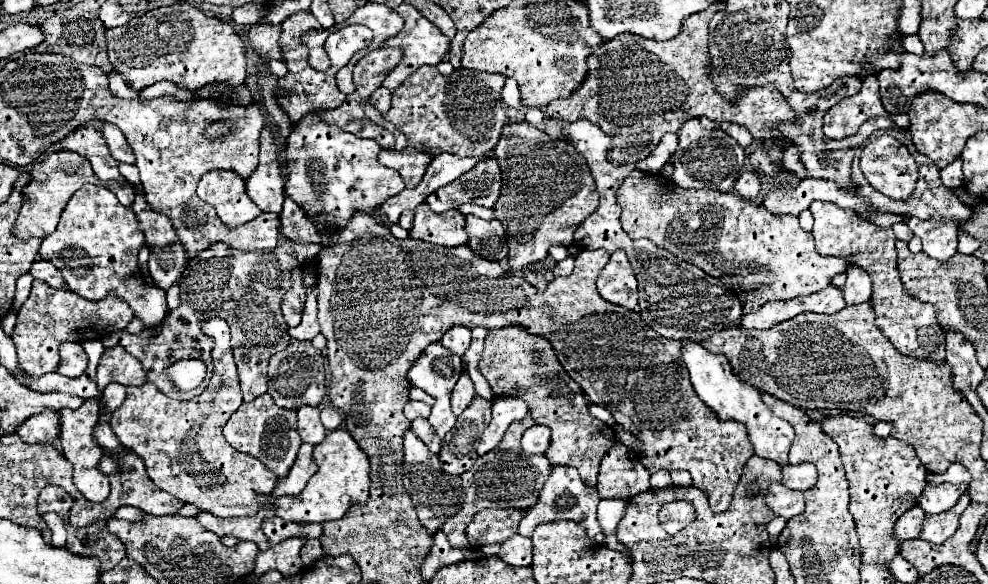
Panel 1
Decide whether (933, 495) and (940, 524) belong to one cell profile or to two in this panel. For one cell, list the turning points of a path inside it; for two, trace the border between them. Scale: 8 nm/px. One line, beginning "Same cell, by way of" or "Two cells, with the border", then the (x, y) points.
Two cells, with the border (927, 515), (936, 515), (941, 514), (942, 512), (948, 512), (950, 508), (953, 508), (956, 505), (956, 502), (958, 502), (960, 496), (967, 489)

